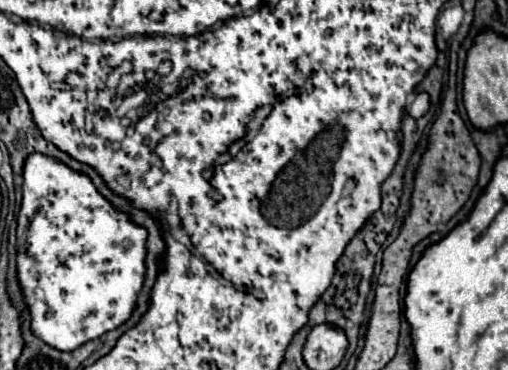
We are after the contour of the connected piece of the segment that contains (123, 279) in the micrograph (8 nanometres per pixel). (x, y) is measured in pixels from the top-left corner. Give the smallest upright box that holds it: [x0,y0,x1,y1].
[17,154,147,352]

